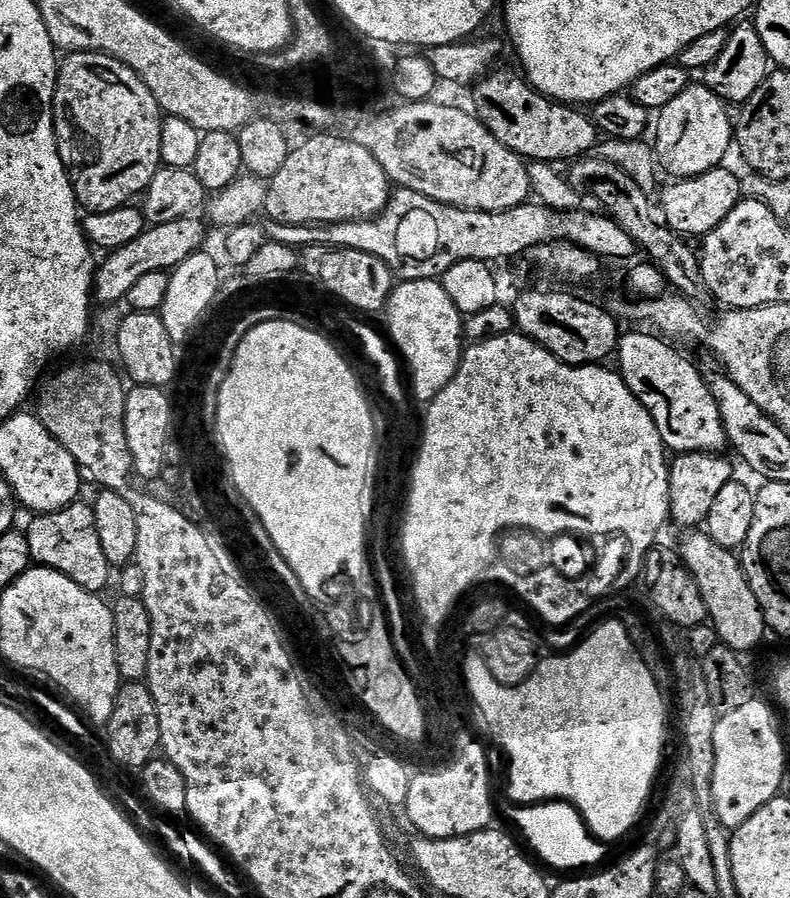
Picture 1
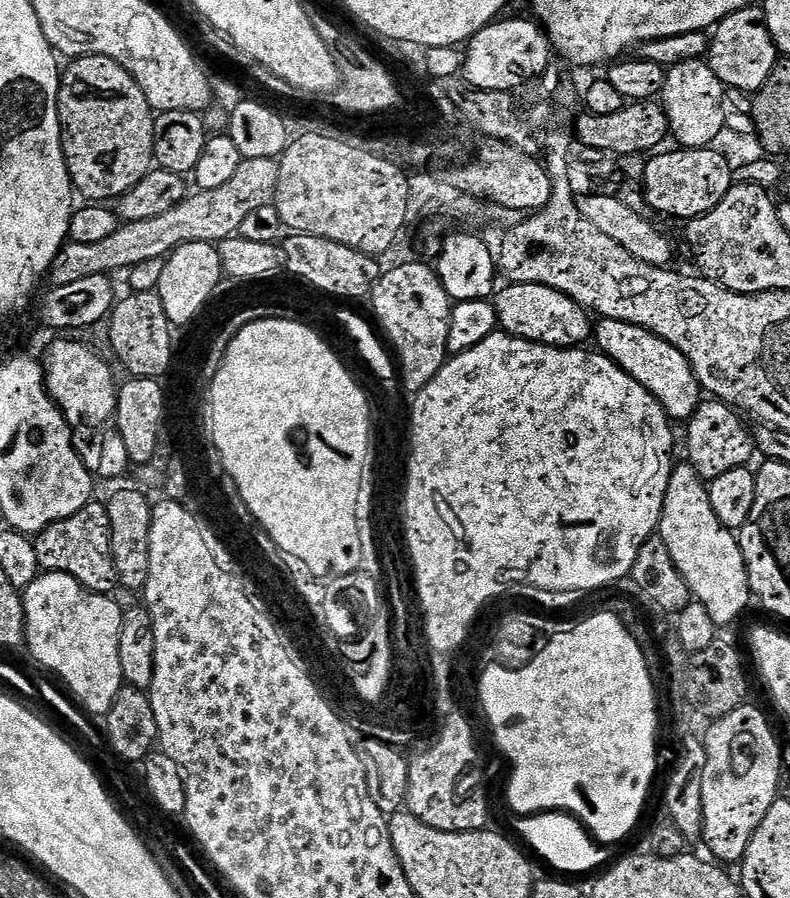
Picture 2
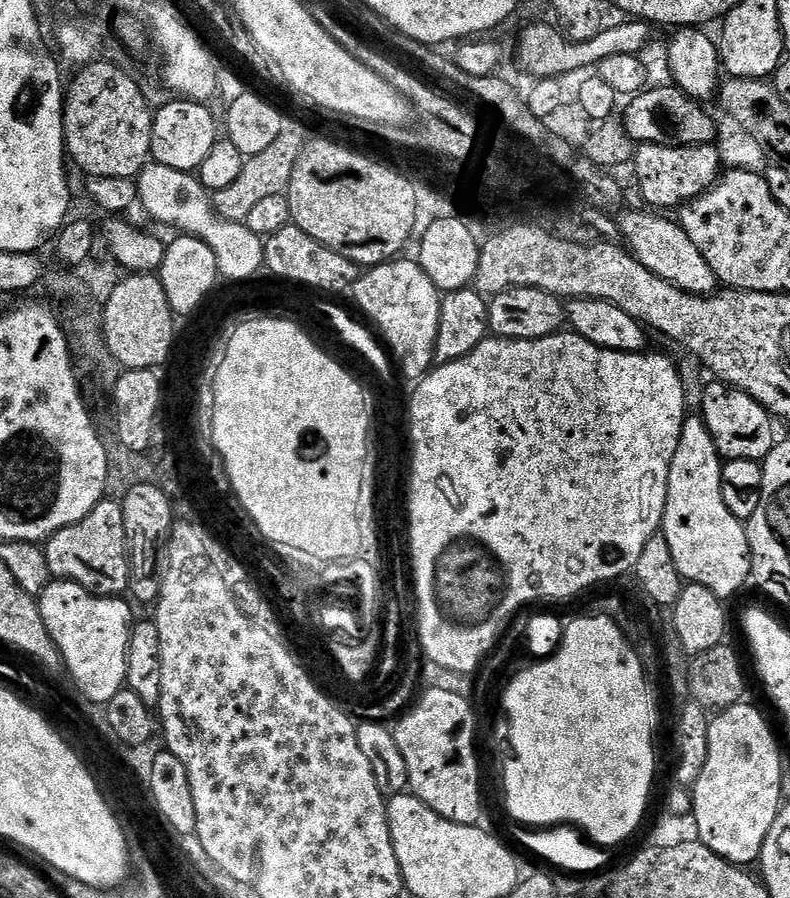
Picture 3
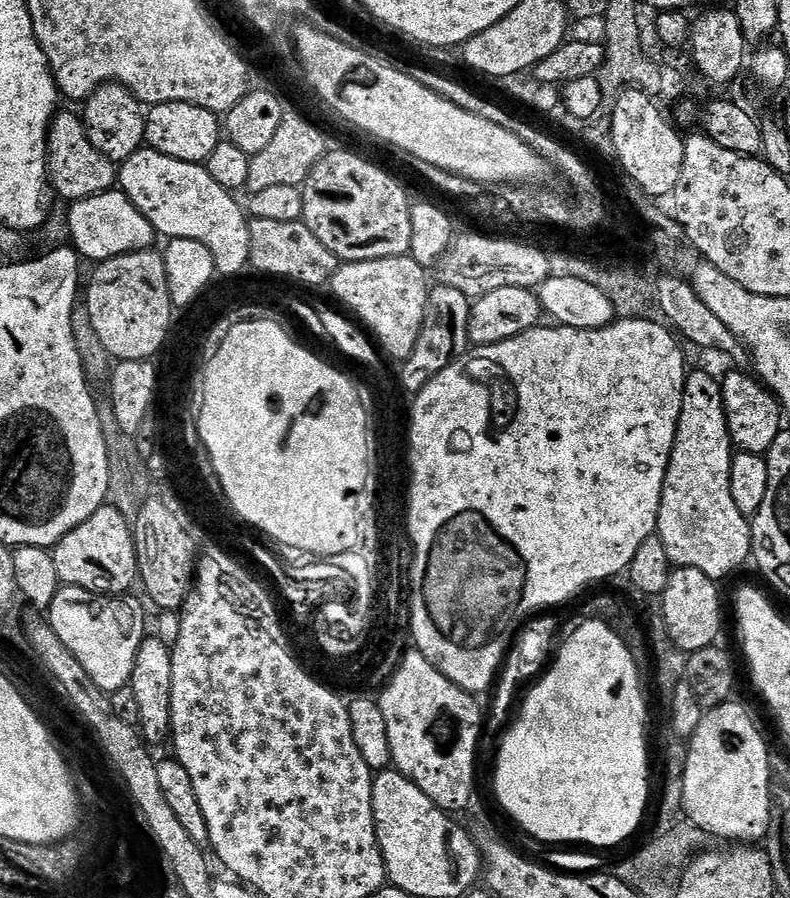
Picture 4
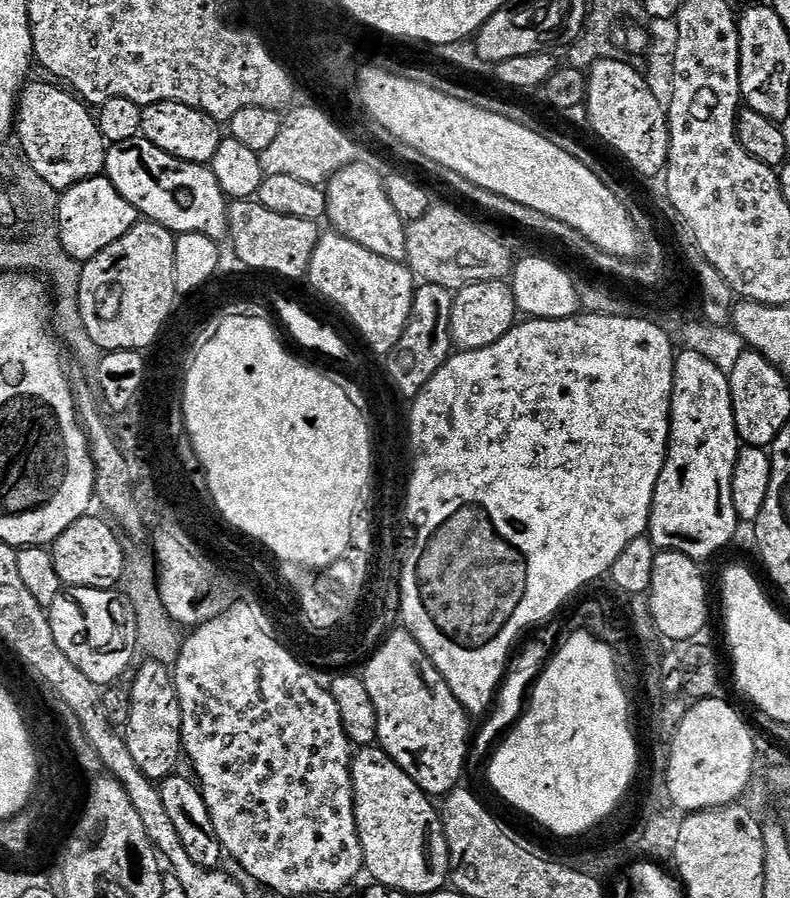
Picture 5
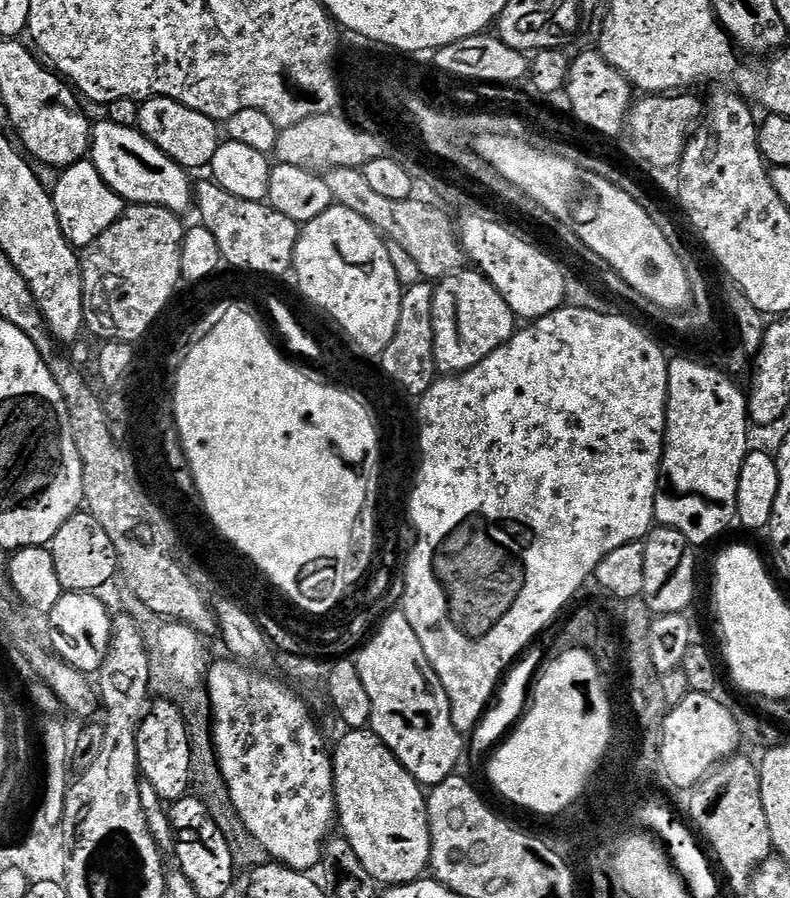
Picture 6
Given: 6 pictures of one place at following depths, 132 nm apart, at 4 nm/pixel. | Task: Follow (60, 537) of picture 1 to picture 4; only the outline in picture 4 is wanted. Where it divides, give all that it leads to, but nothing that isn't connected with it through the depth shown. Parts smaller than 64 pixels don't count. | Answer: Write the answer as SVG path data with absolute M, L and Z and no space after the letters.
M109 506L99 508L86 522L67 532L51 549L51 554L61 585L70 588L84 588L87 592L116 598L119 592L130 591L132 584L134 588L138 580L136 543L129 519Z

